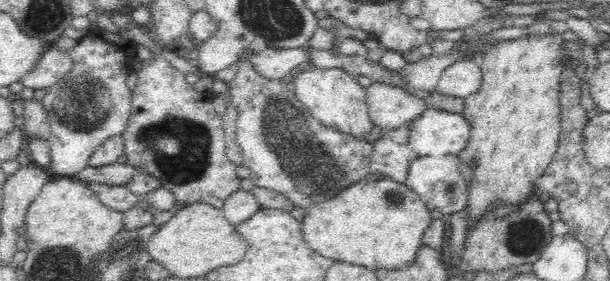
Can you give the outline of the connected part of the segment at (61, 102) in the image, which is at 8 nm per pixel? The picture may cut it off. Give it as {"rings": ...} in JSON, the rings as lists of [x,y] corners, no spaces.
{"rings":[[[98,30],[81,38],[76,46],[67,52],[73,60],[72,68],[63,79],[46,89],[46,95],[41,100],[51,128],[48,138],[50,164],[46,169],[52,177],[75,178],[78,172],[89,165],[89,158],[101,144],[104,144],[110,137],[121,135],[126,130],[132,102],[131,83],[127,79],[133,71],[136,47],[132,40],[122,38],[119,33],[112,34],[112,32]]]}

